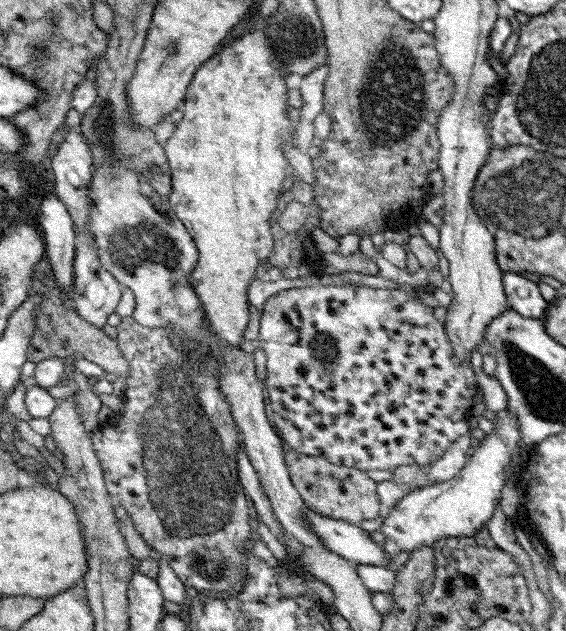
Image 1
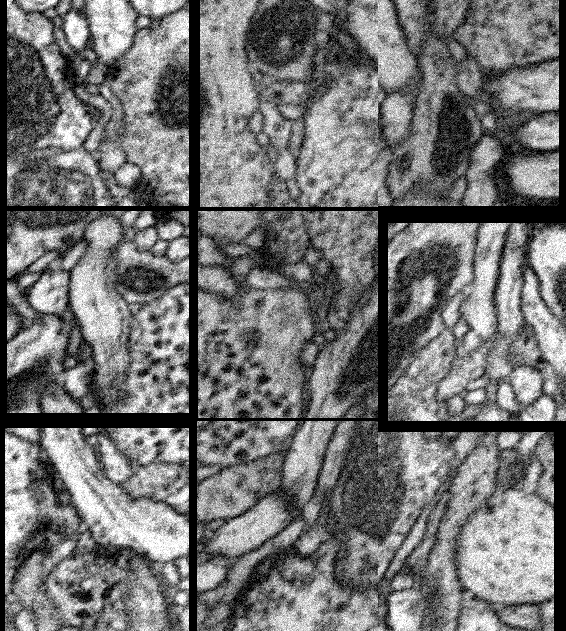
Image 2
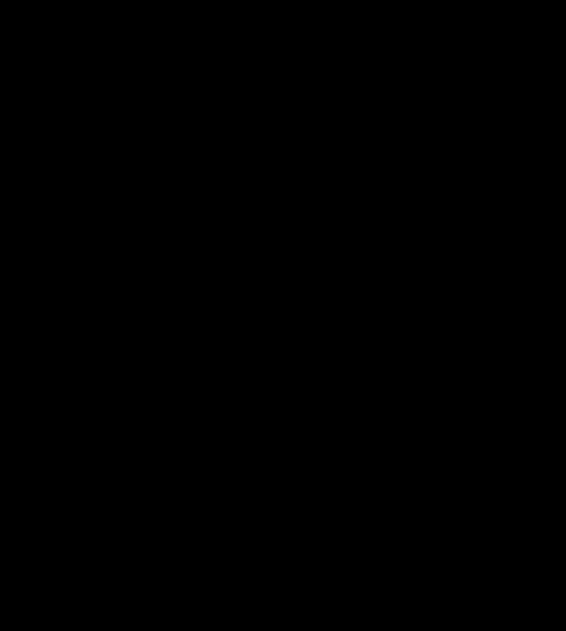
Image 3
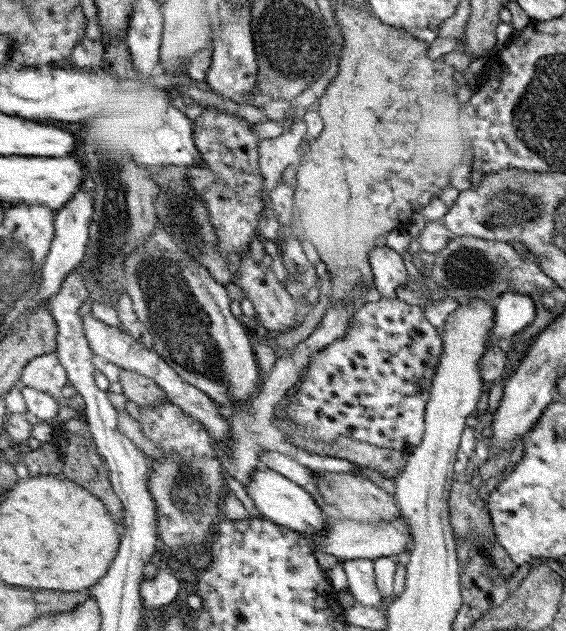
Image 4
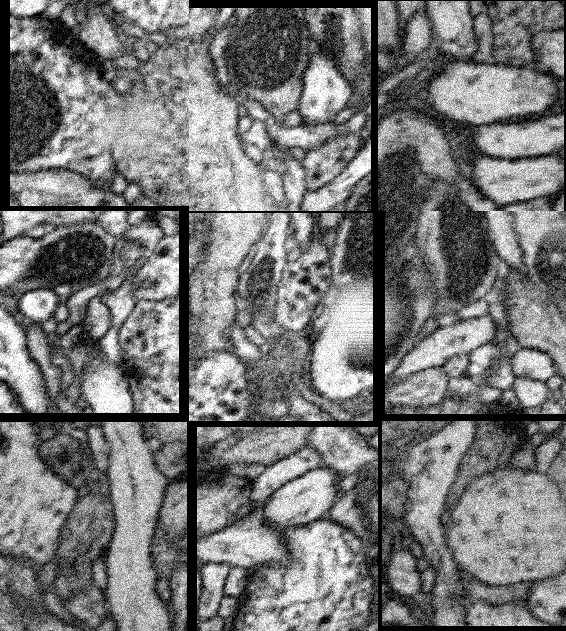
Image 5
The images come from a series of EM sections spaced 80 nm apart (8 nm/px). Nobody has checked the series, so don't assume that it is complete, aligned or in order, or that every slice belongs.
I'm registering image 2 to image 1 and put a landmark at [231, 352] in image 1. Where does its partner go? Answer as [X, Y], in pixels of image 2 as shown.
[343, 349]

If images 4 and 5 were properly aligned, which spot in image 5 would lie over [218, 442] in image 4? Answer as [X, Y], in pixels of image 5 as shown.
[355, 448]

